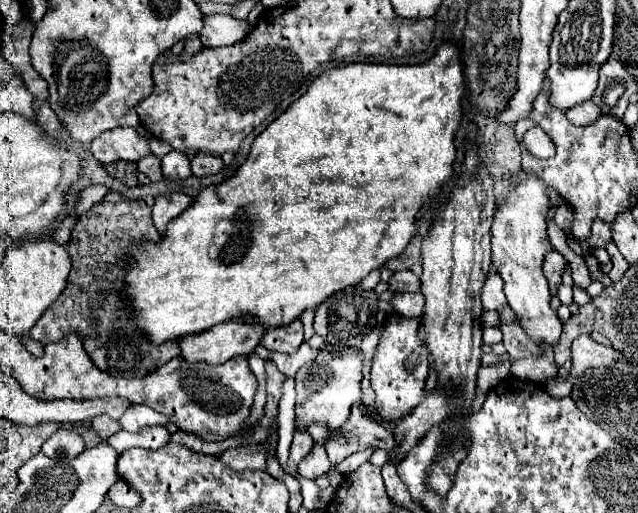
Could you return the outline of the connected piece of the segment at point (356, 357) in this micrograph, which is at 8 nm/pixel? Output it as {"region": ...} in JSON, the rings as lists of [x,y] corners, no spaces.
{"region":[[[325,349],[317,355],[311,365],[305,365],[297,371],[297,405],[295,419],[299,425],[309,425],[313,421],[323,421],[327,427],[341,427],[351,405],[359,403],[361,393],[361,371],[363,371],[363,351],[361,349]]]}

